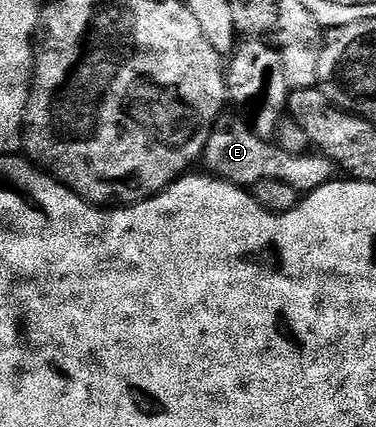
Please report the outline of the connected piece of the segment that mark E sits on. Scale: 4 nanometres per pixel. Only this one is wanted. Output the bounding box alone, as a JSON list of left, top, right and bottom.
[201,118,336,196]

